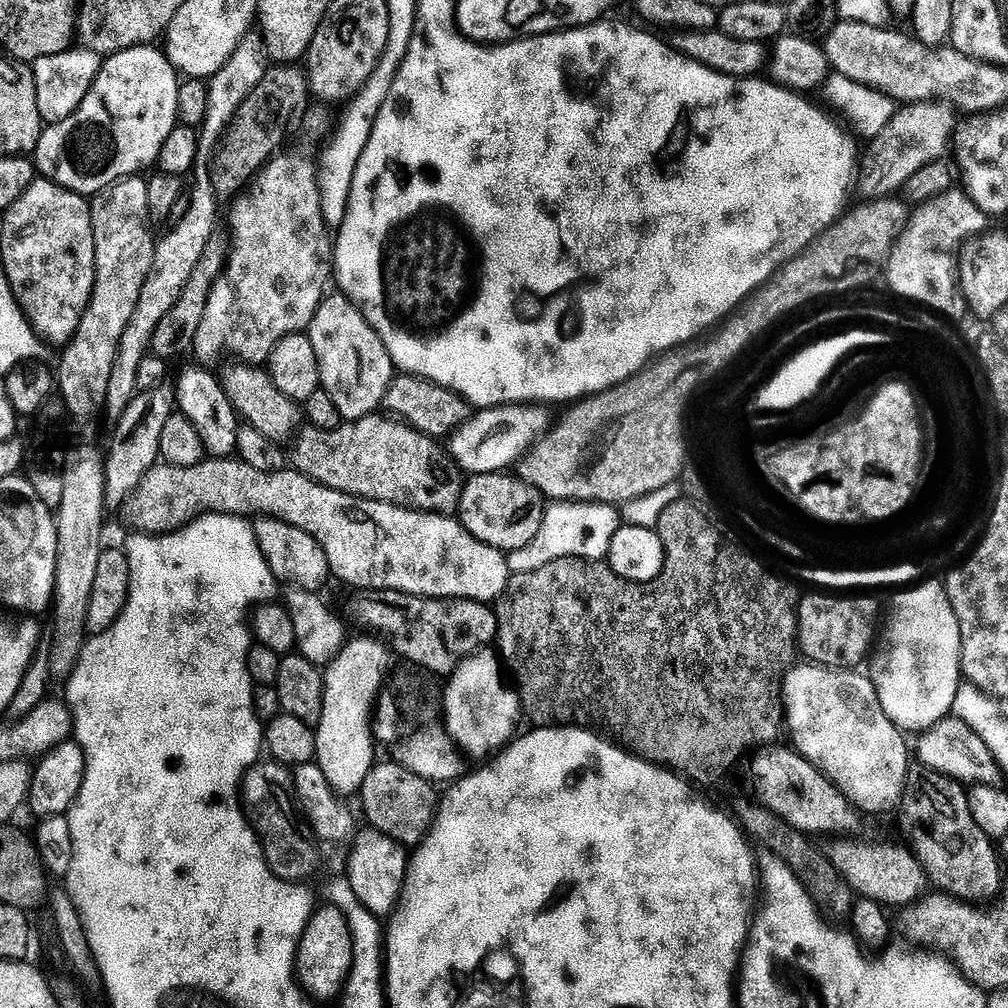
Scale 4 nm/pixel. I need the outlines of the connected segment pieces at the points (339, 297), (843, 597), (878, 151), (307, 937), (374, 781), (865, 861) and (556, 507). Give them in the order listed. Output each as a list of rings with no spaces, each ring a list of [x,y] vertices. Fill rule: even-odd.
[[[343,294],[325,295],[319,310],[314,314],[310,322],[307,335],[314,346],[314,354],[318,354],[318,370],[320,371],[320,386],[326,389],[330,398],[334,398],[338,410],[344,416],[345,421],[355,422],[373,415],[376,407],[384,404],[384,396],[388,392],[394,379],[394,365],[382,338],[368,325],[360,309],[354,307],[347,296]]]
[[[816,590],[813,596],[799,597],[796,609],[800,623],[796,632],[799,651],[805,661],[820,664],[823,668],[859,669],[859,664],[869,659],[878,640],[876,623],[880,620],[880,604],[872,596],[851,600],[848,594],[823,594],[823,591]]]
[[[929,102],[926,104],[905,104],[893,115],[893,120],[877,137],[874,137],[867,145],[868,153],[863,153],[862,163],[858,168],[858,192],[864,195],[865,201],[881,200],[899,193],[904,185],[922,170],[922,166],[930,166],[930,162],[944,160],[949,155],[952,143],[952,133],[958,123],[958,116],[947,103]]]
[[[317,907],[296,951],[296,978],[301,988],[313,1001],[341,999],[355,962],[355,946],[346,914],[338,907]]]
[[[399,762],[373,764],[366,782],[362,782],[358,801],[364,807],[364,816],[377,832],[394,838],[405,846],[418,846],[428,836],[436,820],[438,788],[431,780],[414,774]],[[437,792],[437,796],[436,796]]]
[[[856,838],[833,839],[836,841],[826,848],[826,855],[857,897],[872,899],[889,909],[900,910],[925,895],[924,887],[929,887],[930,881],[911,850],[904,846],[899,848],[896,844],[879,844],[876,840],[852,839]]]
[[[561,500],[552,502],[544,509],[544,521],[534,538],[517,553],[517,560],[520,560],[519,567],[523,571],[537,569],[546,566],[552,560],[566,558],[567,556],[581,556],[583,560],[603,561],[610,550],[610,542],[614,542],[614,534],[622,527],[622,516],[619,511],[611,504],[589,504],[587,502],[577,502],[574,500]]]

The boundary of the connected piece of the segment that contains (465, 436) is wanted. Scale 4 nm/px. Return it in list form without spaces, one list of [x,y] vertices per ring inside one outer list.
[[[505,404],[503,408],[485,408],[469,415],[468,421],[450,437],[450,455],[457,468],[461,473],[473,476],[511,469],[508,467],[516,459],[519,461],[529,455],[538,437],[549,427],[547,411],[549,409],[544,406]]]

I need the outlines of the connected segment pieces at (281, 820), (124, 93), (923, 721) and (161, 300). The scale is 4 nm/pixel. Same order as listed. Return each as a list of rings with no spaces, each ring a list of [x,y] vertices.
[[[271,758],[257,762],[249,772],[244,773],[242,807],[275,876],[304,882],[307,876],[315,874],[320,864],[320,852],[316,849],[318,841],[312,835],[312,827],[308,825],[308,817],[296,795],[296,778],[291,767]]]
[[[139,44],[136,48],[127,48],[121,52],[116,52],[112,56],[107,57],[100,65],[100,72],[96,75],[95,82],[92,83],[91,90],[86,94],[86,98],[81,102],[79,110],[74,114],[70,114],[62,122],[57,124],[47,125],[40,133],[40,140],[36,143],[36,151],[34,153],[34,163],[37,173],[45,180],[53,180],[55,184],[60,184],[64,188],[69,188],[72,192],[78,195],[91,198],[100,192],[103,188],[108,188],[112,184],[118,183],[119,180],[126,179],[127,176],[141,175],[145,170],[157,163],[162,150],[163,143],[169,138],[172,131],[178,125],[177,112],[180,109],[179,90],[181,81],[178,79],[178,73],[173,68],[172,63],[167,58],[163,51],[160,52],[156,46]]]
[[[933,581],[920,582],[895,593],[888,633],[885,636],[883,633],[870,660],[870,679],[882,702],[882,710],[886,710],[897,728],[908,734],[927,732],[945,719],[951,713],[948,711],[957,707],[962,692],[958,618],[950,598],[944,599],[945,585]]]
[[[211,186],[194,189],[192,201],[188,204],[188,213],[164,237],[156,240],[152,269],[142,286],[142,294],[138,294],[138,306],[130,322],[127,323],[126,330],[123,331],[118,354],[115,356],[113,369],[110,372],[104,411],[105,418],[110,419],[110,422],[120,420],[126,406],[139,391],[138,367],[142,364],[142,358],[149,355],[151,351],[154,331],[157,330],[158,323],[162,322],[162,318],[166,318],[166,314],[174,310],[174,302],[178,302],[186,282],[190,282],[190,274],[194,274],[198,262],[213,243],[212,235],[216,232],[216,207],[218,201]]]

